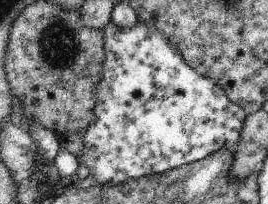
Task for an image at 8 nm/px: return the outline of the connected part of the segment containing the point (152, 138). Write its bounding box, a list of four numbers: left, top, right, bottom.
[78,23,248,185]

